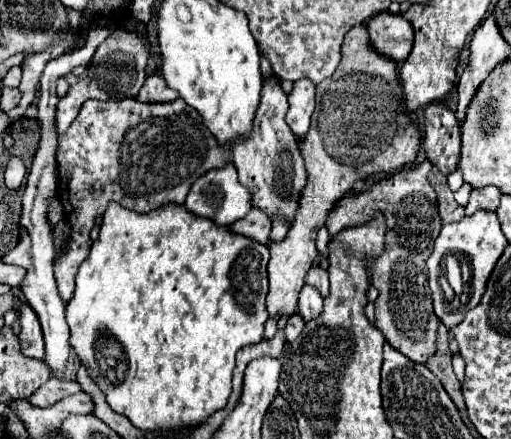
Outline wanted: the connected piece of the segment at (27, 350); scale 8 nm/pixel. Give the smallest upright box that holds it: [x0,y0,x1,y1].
[20,305,44,361]

